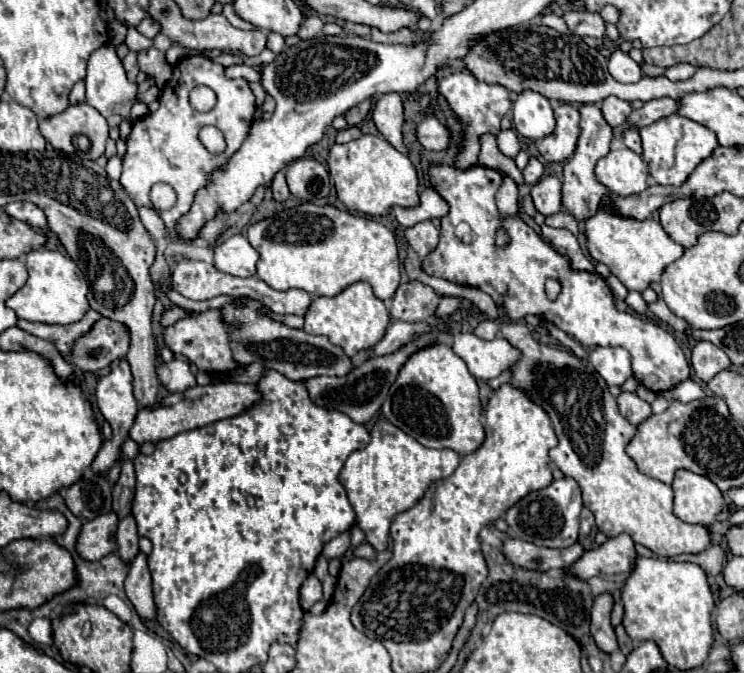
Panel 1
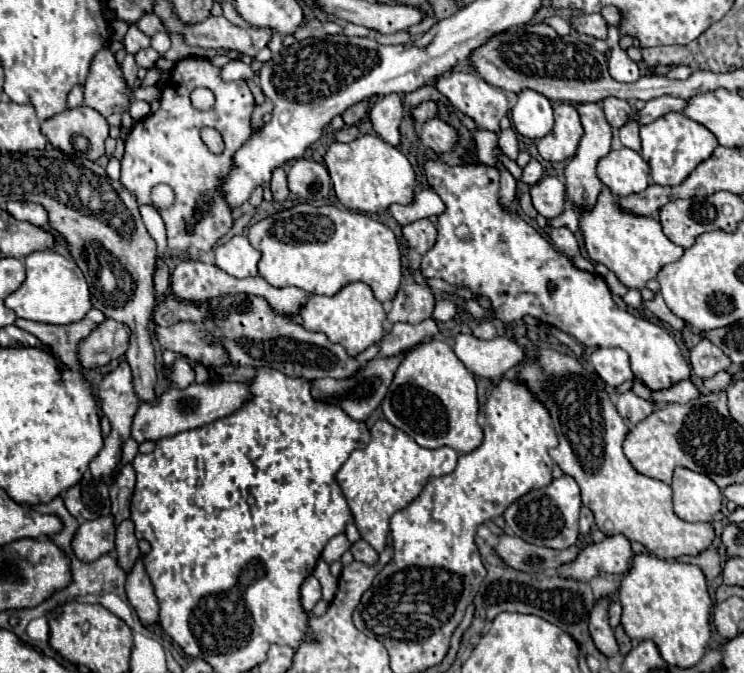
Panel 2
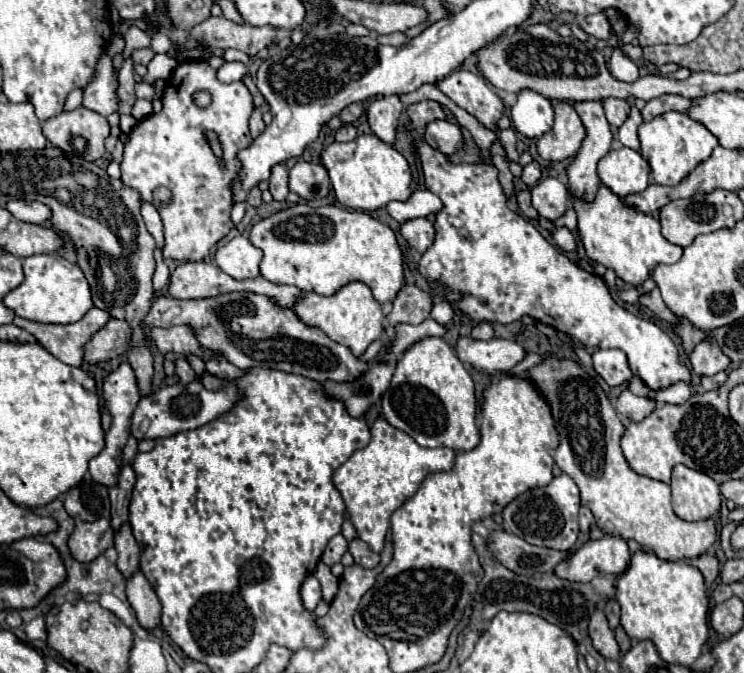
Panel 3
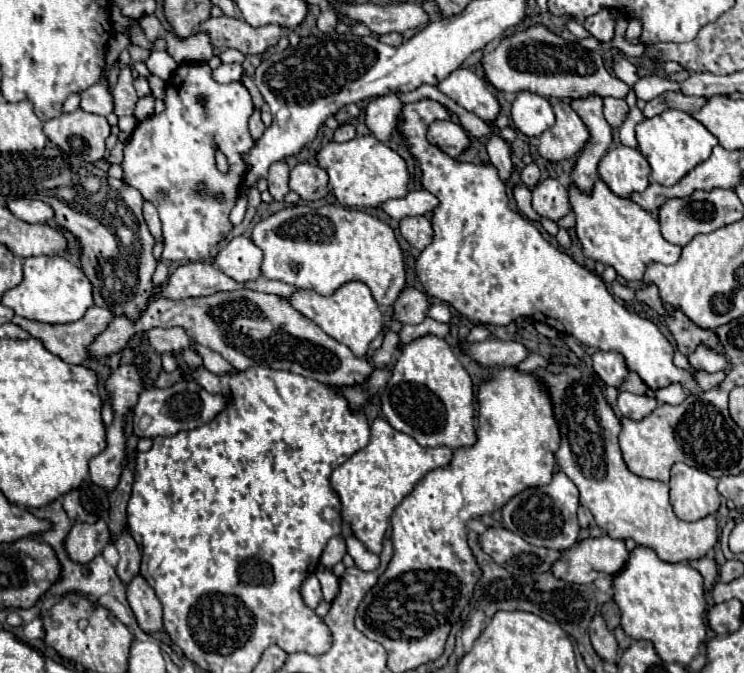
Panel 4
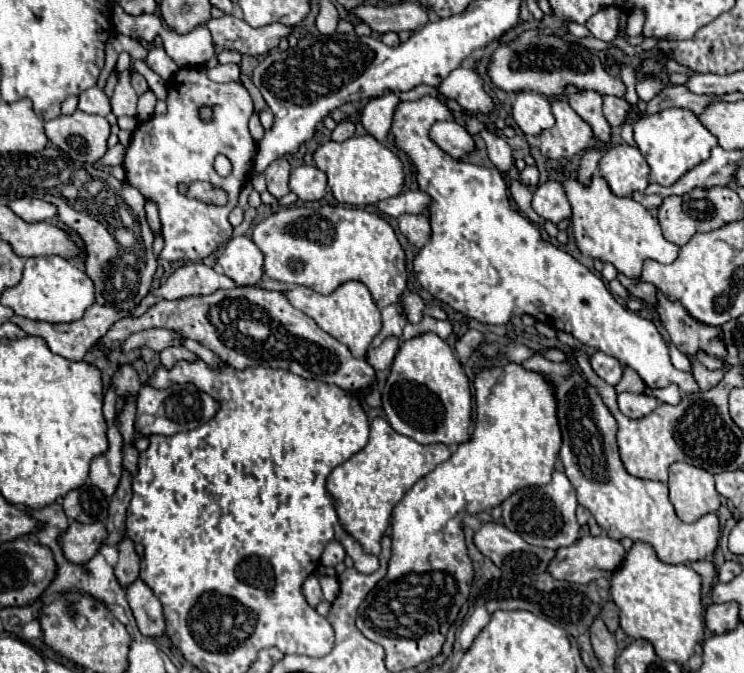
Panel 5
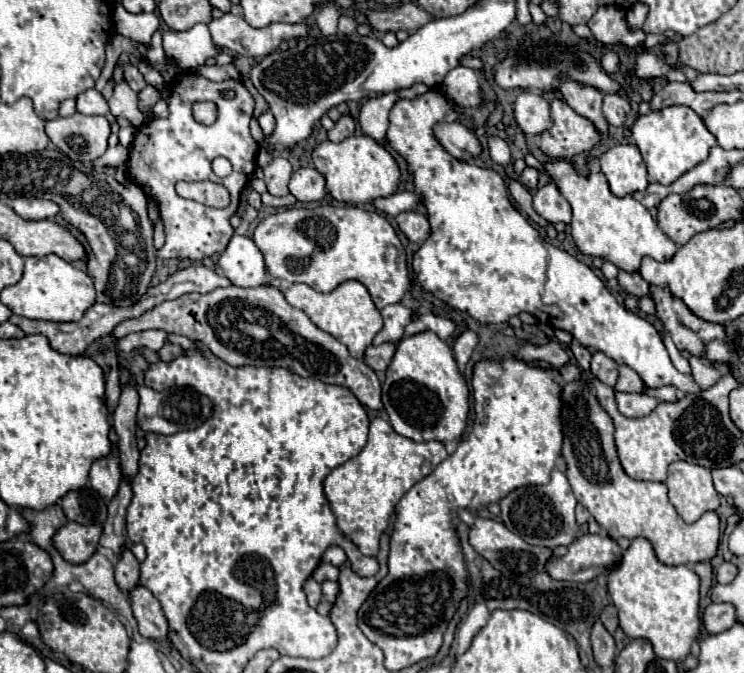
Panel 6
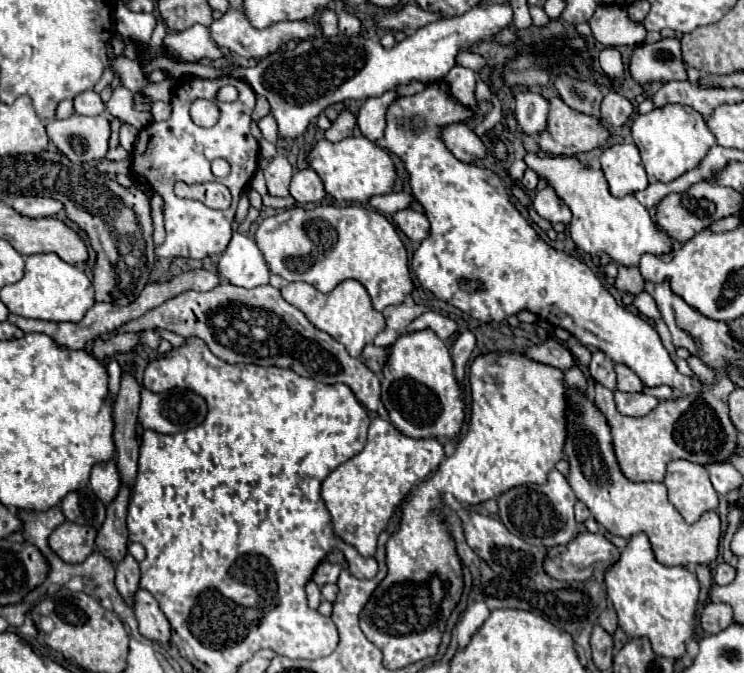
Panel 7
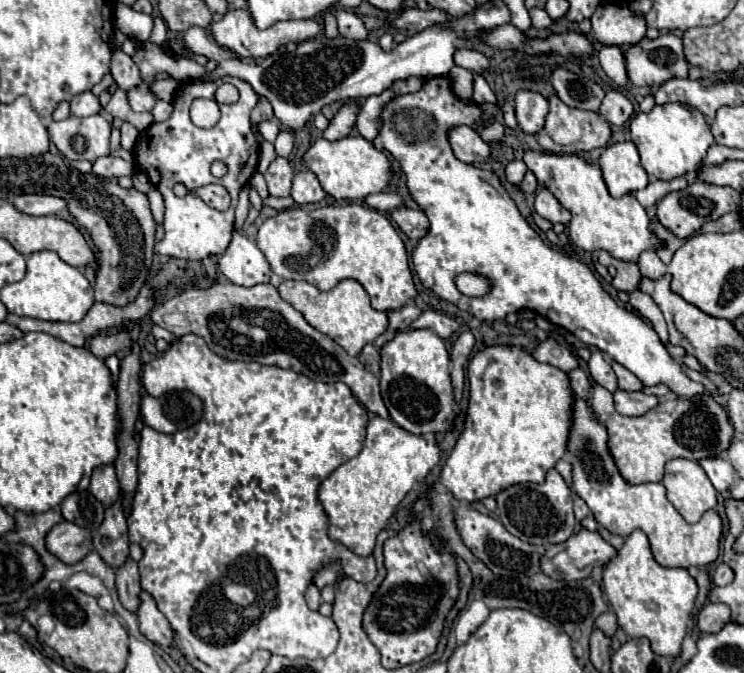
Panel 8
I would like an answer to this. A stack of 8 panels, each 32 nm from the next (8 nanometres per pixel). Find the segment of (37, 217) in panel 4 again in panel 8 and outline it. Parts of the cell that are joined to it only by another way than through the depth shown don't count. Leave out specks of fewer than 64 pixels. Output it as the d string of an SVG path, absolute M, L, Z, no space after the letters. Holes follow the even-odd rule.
M20 194L14 198L14 206L32 216L48 216L58 214L66 208L64 200L58 196L44 196L44 194Z

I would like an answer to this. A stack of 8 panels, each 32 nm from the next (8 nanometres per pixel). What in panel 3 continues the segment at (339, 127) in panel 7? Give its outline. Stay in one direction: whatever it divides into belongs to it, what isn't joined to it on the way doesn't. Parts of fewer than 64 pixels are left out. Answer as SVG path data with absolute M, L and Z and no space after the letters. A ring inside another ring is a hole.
M344 124L336 130L336 142L350 142L356 138L356 128L352 124Z

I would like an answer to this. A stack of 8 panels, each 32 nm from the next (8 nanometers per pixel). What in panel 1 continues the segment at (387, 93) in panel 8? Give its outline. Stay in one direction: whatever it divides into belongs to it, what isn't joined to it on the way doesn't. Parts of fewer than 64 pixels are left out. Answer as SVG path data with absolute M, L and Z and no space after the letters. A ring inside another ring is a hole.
M384 94L374 102L372 108L372 122L376 124L378 132L400 152L406 154L402 144L402 122L404 122L404 106L398 94Z

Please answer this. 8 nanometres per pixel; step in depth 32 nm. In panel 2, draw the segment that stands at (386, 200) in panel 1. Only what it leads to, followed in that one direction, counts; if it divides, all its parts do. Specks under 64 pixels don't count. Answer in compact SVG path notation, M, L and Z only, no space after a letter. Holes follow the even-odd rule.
M364 134L348 144L334 142L324 154L324 164L330 172L338 200L350 210L374 214L386 210L394 202L408 204L414 198L416 176L410 162L376 134Z

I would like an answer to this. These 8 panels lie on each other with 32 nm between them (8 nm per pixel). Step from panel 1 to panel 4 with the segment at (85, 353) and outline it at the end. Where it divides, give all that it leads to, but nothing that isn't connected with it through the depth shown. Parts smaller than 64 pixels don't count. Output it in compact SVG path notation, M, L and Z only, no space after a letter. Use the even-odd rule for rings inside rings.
M240 288L236 292L216 292L216 296L154 300L138 320L128 320L126 316L112 320L112 324L90 344L88 352L96 358L122 352L132 334L146 332L156 326L184 328L184 332L188 332L194 342L218 352L236 370L268 366L332 386L360 384L360 380L372 372L372 364L366 358L356 358L348 346L332 340L324 330L320 330L320 326L312 324L312 320L296 312L288 300L280 300L276 294L252 292L250 288Z

